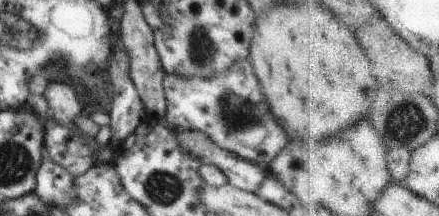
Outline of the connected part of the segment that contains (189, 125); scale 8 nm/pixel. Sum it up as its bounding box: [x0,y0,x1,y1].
[163,60,287,169]

